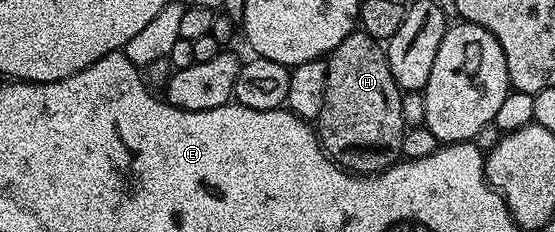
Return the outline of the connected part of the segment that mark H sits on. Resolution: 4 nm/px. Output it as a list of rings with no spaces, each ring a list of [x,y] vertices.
[[[356,29],[345,37],[340,46],[333,49],[326,62],[324,105],[316,118],[319,144],[327,156],[347,172],[369,175],[389,169],[401,156],[406,126],[400,106],[402,90],[395,82],[391,68],[388,67],[385,48],[361,29]]]

